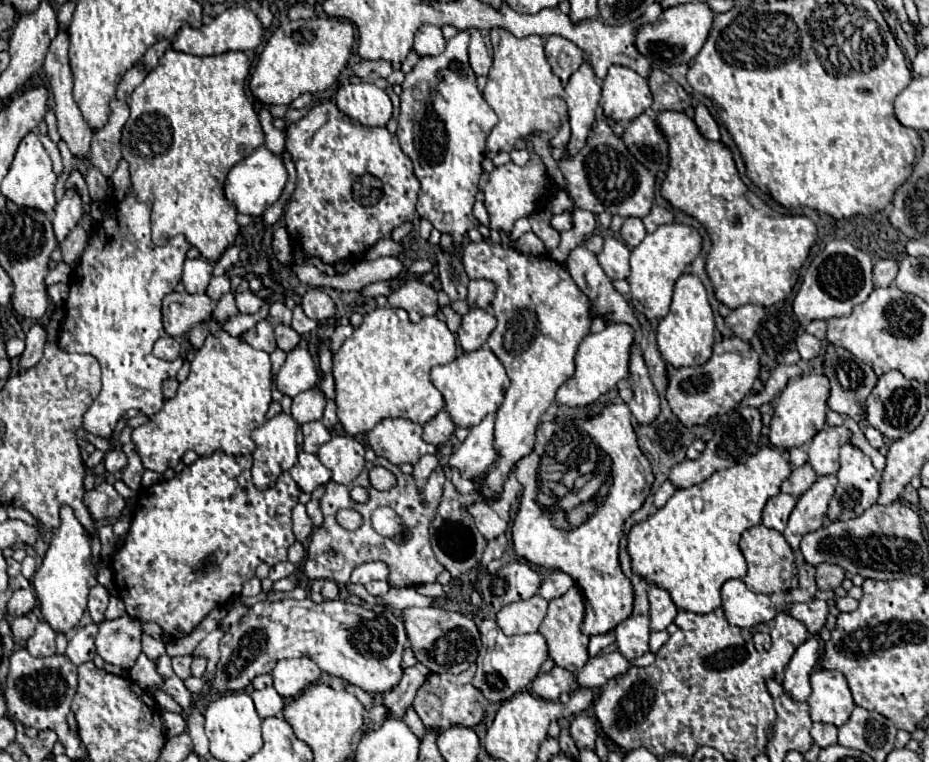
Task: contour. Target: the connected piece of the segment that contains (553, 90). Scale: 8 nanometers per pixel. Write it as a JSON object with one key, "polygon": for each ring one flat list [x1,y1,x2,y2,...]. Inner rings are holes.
{"polygon":[[494,27,490,29,490,39,494,49,494,65,488,73,484,99,500,121,488,137,488,153,496,155,500,151,510,153,520,149,522,139,530,135,540,135,544,139,554,137,564,119,568,119,568,107,564,101,564,87,544,57,542,37,530,35,518,39,510,31]]}

